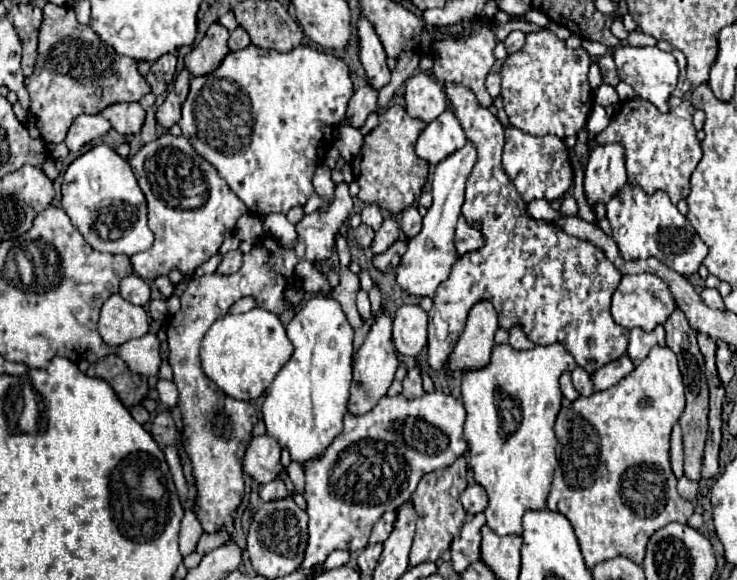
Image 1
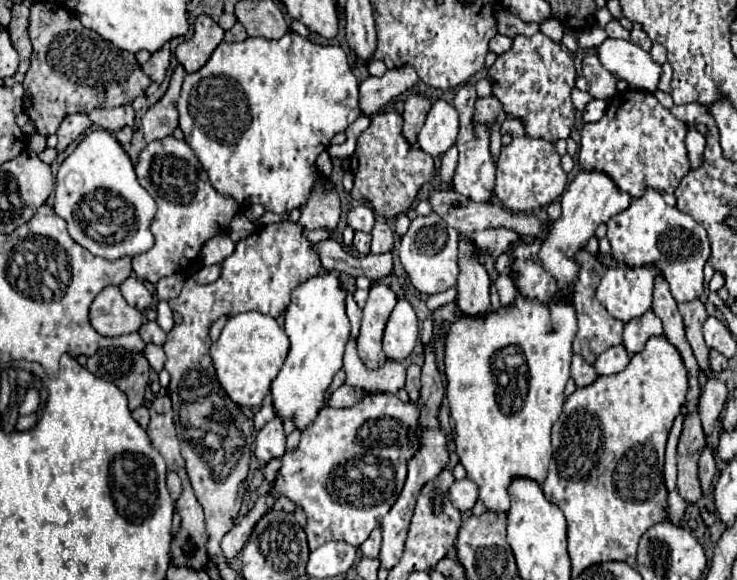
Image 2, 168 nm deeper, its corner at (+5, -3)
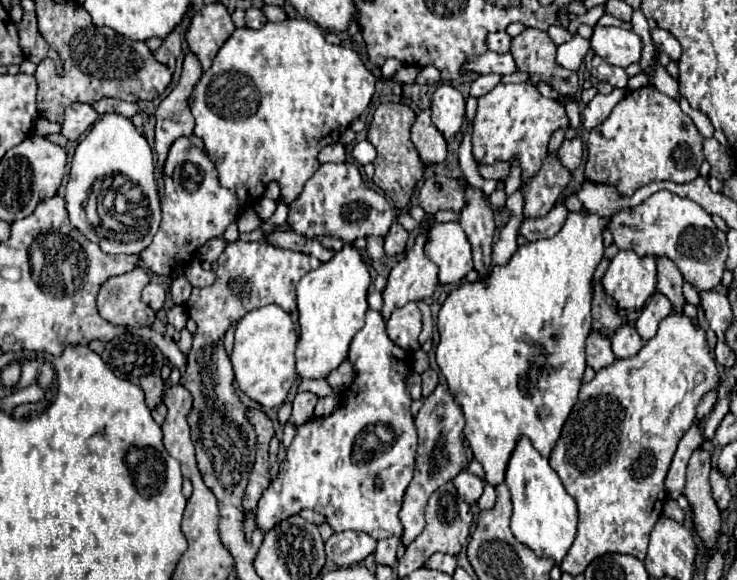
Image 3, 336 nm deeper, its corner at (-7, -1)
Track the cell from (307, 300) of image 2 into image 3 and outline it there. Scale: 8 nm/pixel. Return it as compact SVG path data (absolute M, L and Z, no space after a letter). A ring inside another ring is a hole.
M344 244L340 252L332 256L332 260L324 262L320 268L310 270L296 286L298 294L298 312L300 312L300 340L296 348L296 370L300 378L326 378L334 368L342 364L342 360L348 358L348 346L354 334L364 326L364 314L368 310L366 304L366 292L370 286L370 272L360 256L360 252L352 244Z

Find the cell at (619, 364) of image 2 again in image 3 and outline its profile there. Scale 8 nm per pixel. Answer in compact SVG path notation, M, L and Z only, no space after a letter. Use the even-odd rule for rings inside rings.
M624 324L616 334L612 336L612 350L616 358L630 358L642 348L642 338L634 324Z

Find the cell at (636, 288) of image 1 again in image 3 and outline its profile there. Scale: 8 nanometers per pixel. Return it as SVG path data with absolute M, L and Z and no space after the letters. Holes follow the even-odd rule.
M620 250L602 276L602 288L620 308L642 308L656 292L656 260Z

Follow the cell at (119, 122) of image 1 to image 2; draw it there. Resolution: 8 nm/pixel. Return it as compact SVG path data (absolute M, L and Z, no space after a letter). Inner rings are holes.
M130 104L118 108L96 108L88 116L96 128L104 128L108 132L118 132L124 126L134 126L134 108Z

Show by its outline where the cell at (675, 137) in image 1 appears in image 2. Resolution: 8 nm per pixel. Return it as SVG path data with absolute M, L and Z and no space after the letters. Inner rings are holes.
M624 90L608 100L600 122L584 124L580 142L580 168L606 172L620 190L640 198L646 188L672 194L680 180L690 172L690 160L684 146L688 126L676 120L654 94L644 90Z

